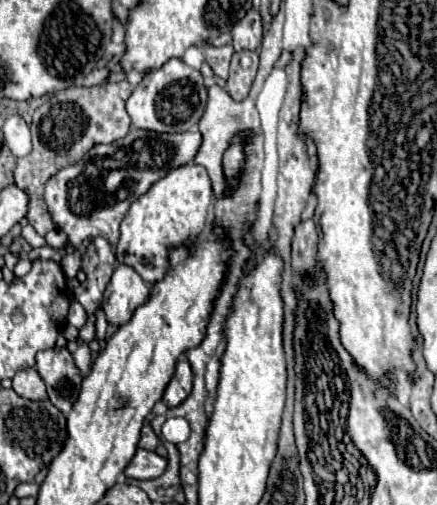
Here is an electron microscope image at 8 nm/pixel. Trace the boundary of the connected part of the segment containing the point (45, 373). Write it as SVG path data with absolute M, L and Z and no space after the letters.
M53 347L37 353L37 371L47 385L49 401L63 413L69 413L79 395L83 377L65 347Z

